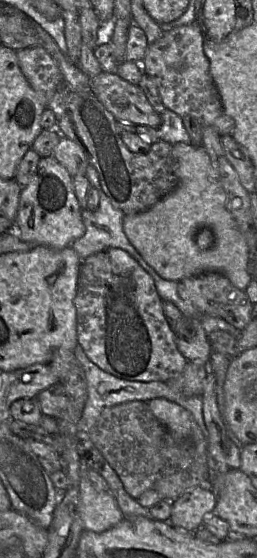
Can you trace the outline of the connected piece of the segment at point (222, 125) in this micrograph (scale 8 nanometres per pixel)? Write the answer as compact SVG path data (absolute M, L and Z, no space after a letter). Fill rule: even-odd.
M196 22L179 26L165 31L158 40L149 44L140 64L144 73L156 83L162 103L167 109L180 117L194 117L203 126L214 127L220 136L232 135L235 122L224 111L203 44L203 33Z

